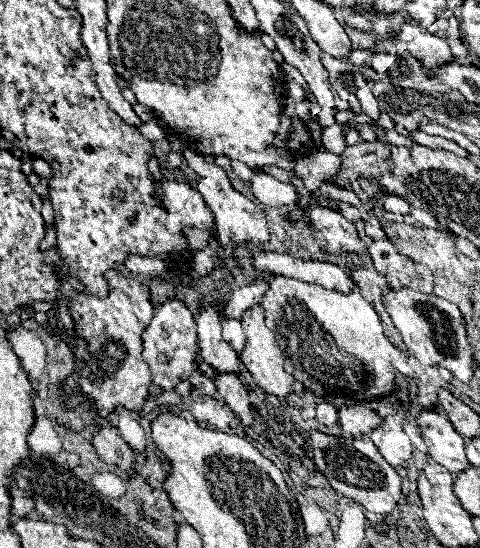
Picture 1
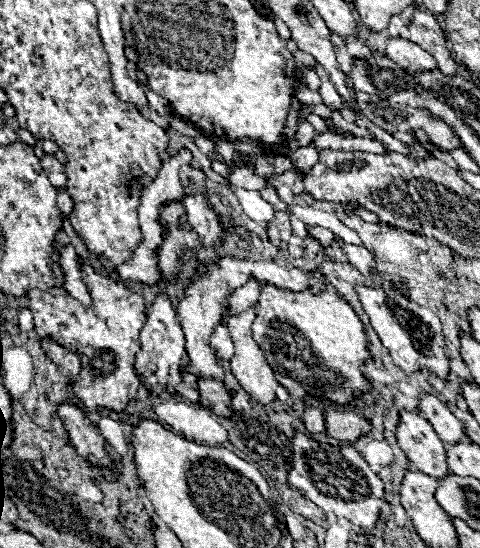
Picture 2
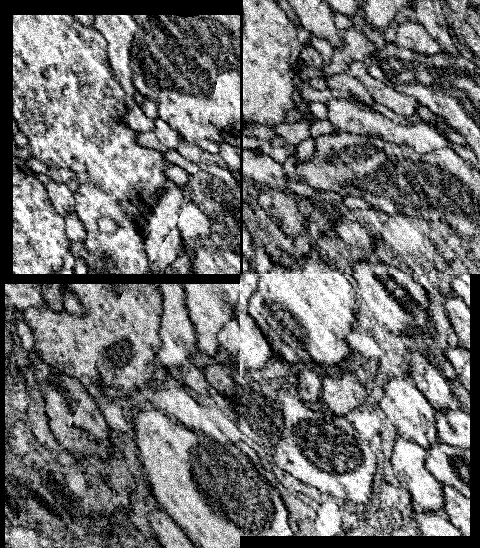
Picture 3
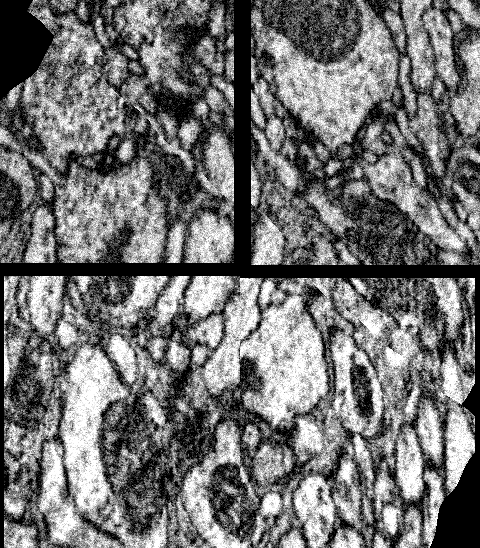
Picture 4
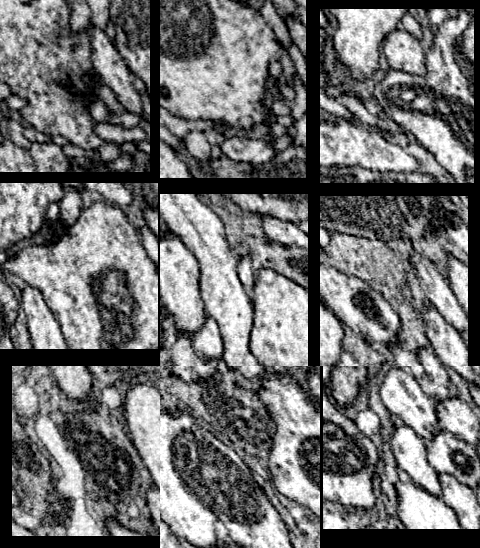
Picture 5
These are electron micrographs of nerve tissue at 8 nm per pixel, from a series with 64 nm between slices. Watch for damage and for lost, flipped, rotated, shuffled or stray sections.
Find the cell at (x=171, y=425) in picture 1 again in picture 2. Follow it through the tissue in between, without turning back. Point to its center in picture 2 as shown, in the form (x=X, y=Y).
(x=203, y=493)

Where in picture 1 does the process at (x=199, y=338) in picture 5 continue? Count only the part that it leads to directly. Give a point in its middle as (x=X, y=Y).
(x=234, y=336)

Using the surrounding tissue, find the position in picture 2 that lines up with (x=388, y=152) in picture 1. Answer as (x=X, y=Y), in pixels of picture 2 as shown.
(x=374, y=164)

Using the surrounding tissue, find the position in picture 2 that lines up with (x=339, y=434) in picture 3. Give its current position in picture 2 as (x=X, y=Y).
(x=345, y=459)

